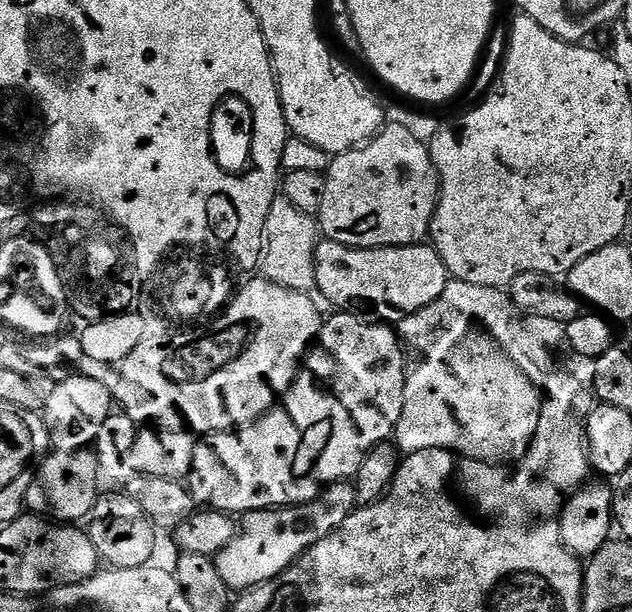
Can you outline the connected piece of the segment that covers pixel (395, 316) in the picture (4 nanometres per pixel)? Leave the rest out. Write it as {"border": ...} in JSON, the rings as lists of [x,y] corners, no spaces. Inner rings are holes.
{"border":[[[321,240],[316,246],[316,289],[336,311],[363,315],[380,323],[398,323],[422,307],[430,307],[449,283],[448,268],[431,244],[391,245],[385,249],[355,249],[337,241]]]}

